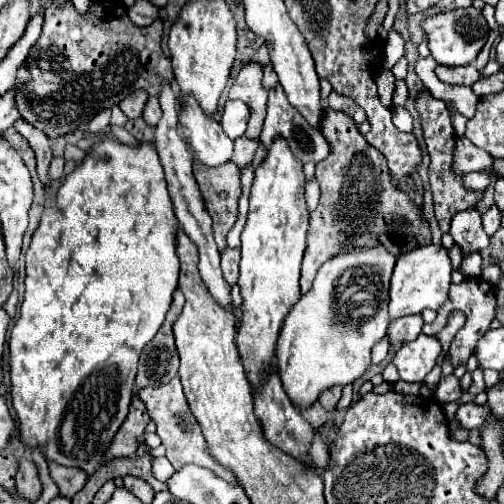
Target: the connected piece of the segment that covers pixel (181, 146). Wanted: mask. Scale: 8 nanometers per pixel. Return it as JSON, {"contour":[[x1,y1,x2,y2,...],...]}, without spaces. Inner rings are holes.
{"contour":[[162,83,162,91,160,91,160,107,164,111,162,119,158,121,156,125,156,137,154,137,154,143,156,143,156,151,160,155,160,163,164,167,164,173,166,173,166,183,168,183,168,191,172,195,172,201,174,201,174,213,180,221,180,227,182,231,196,243,198,251,200,251,200,277,202,281,206,283,206,287,210,289,210,295,214,295,214,299,234,315,234,319,240,323,240,309,236,309,232,305,232,299,230,299,230,291,232,287,224,281,222,277,222,271,220,271,220,253,218,253,218,247,214,243,214,235,212,235,212,219,210,215,206,213,204,209,204,203,202,203,202,197,198,193,198,183,194,179,194,173,192,173,192,165,194,165,194,157,190,155,190,149,186,147,186,141,178,135,178,101,176,101,176,95,172,91,172,85,170,83]]}

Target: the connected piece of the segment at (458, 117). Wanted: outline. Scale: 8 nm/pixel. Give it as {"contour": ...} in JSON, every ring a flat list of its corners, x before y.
{"contour":[[448,103,446,107,448,107,448,111,452,113,450,117,452,120,454,131,456,131,456,135,463,136,466,131,466,123,468,123,468,117,464,117,462,113,458,113,458,111,456,111,456,107,454,107,452,103]]}

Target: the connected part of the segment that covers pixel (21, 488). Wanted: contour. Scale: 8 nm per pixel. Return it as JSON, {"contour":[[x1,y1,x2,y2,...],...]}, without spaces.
{"contour":[[28,459,20,461,20,469,16,473,16,493,32,503,38,501,38,497,42,493,42,483,40,483,34,461,28,461]]}

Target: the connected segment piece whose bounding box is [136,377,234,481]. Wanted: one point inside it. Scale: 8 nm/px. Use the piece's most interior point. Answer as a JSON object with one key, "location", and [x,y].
{"location":[167,407]}

